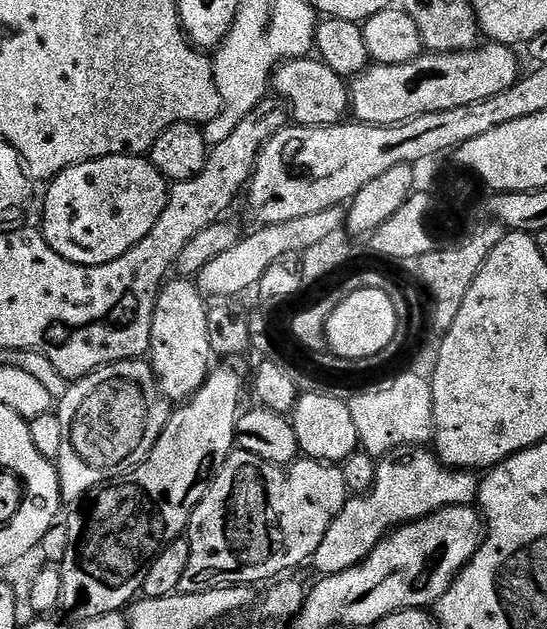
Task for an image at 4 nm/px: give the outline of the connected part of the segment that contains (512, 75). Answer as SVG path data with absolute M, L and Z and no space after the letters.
M493 41L483 45L475 46L468 51L443 51L441 53L423 53L418 58L413 59L410 63L404 65L371 65L362 72L361 75L355 75L349 84L350 89L350 111L353 118L359 123L375 123L378 127L387 127L388 125L396 125L397 123L407 123L410 119L420 117L424 113L440 113L444 109L460 109L460 105L472 105L472 101L484 101L484 97L496 97L496 93L504 93L504 89L508 89L513 83L520 78L520 70L518 71L518 59L514 56L515 48L510 45L503 45Z

